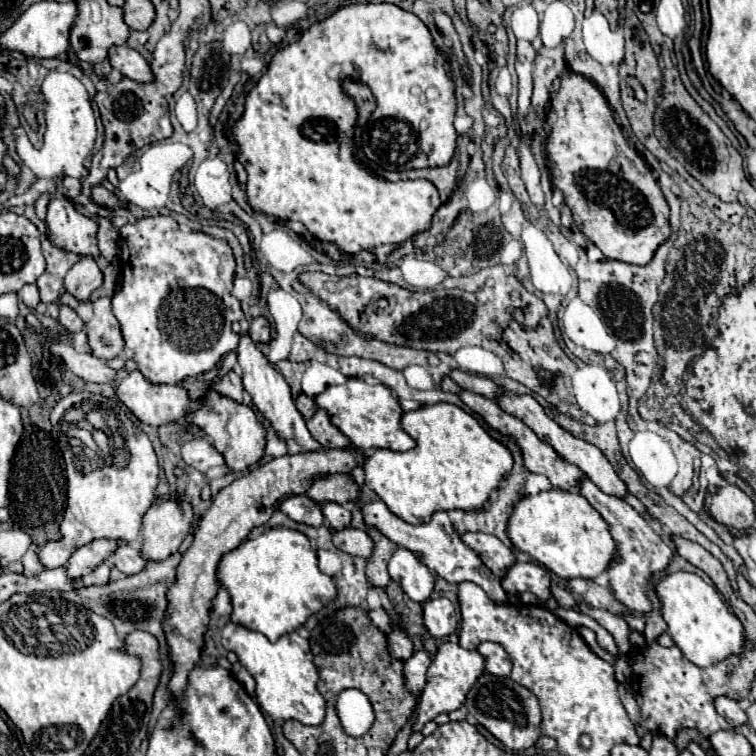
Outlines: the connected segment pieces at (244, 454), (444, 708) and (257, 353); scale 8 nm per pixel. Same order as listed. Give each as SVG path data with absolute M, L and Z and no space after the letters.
M209 388L205 392L205 396L201 398L199 410L193 414L193 422L207 436L211 436L215 450L225 456L225 462L227 462L231 472L247 470L249 466L257 464L263 458L265 426L261 424L261 420L257 418L257 414L251 406L237 404L235 400L229 400L227 396L221 396L213 388Z
M443 642L443 644L439 644L437 654L435 654L435 658L433 658L429 670L427 670L427 678L429 680L427 680L425 690L421 694L421 700L419 700L417 722L415 722L413 730L423 728L425 722L433 720L441 712L449 714L449 712L457 710L465 702L467 692L471 690L475 680L483 674L483 670L485 670L485 658L477 650L465 650L457 642Z
M245 332L241 334L239 340L239 348L237 348L237 356L239 356L239 368L243 372L243 386L245 390L251 394L253 404L257 406L257 410L271 422L271 426L277 430L277 434L281 438L287 440L289 446L289 454L295 452L311 452L311 450L321 450L321 444L317 440L313 440L313 436L309 434L307 426L305 426L305 418L301 416L301 412L297 412L295 400L291 396L291 388L285 382L283 374L277 372L267 356L259 350L259 344L251 340L251 336Z

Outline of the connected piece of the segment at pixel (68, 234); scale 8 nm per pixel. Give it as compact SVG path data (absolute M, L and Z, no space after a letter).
M53 198L47 206L47 230L55 246L81 254L99 256L97 222L75 210L71 200Z

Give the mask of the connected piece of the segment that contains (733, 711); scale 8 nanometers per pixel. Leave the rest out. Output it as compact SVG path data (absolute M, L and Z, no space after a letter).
M717 696L715 698L715 708L717 708L717 712L725 720L729 720L731 726L737 726L737 724L745 724L747 722L747 714L741 710L739 702L733 700L733 698L729 698L729 696Z

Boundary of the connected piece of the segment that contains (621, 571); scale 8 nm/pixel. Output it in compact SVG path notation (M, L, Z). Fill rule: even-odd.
M587 478L581 480L579 494L585 496L589 504L609 522L613 540L617 542L621 560L613 562L609 568L609 584L611 584L613 596L633 612L641 612L641 614L651 612L653 606L651 606L651 600L647 598L647 584L655 572L667 570L667 566L673 562L673 550L653 532L649 522L637 510L633 510L625 500L601 492Z

